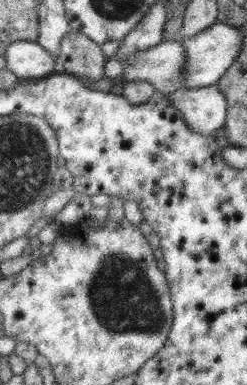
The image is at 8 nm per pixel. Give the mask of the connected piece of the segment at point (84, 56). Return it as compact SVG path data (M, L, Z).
M69 28L68 34L60 41L56 57L60 63L59 70L65 74L89 83L97 82L104 76L106 57L100 46L87 39L81 31Z

